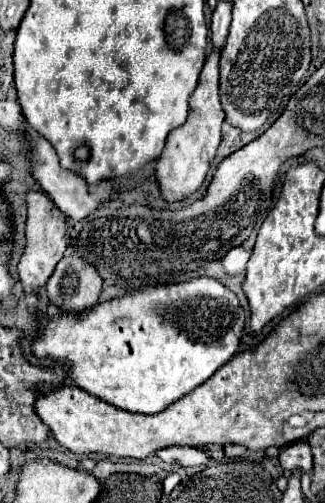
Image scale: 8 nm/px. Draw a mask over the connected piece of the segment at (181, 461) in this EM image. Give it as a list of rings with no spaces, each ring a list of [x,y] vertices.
[[[167,448],[167,450],[161,450],[157,454],[163,462],[169,462],[169,464],[179,464],[179,466],[185,466],[185,468],[193,468],[193,466],[207,466],[211,464],[211,456],[209,452],[201,450],[201,448]]]

